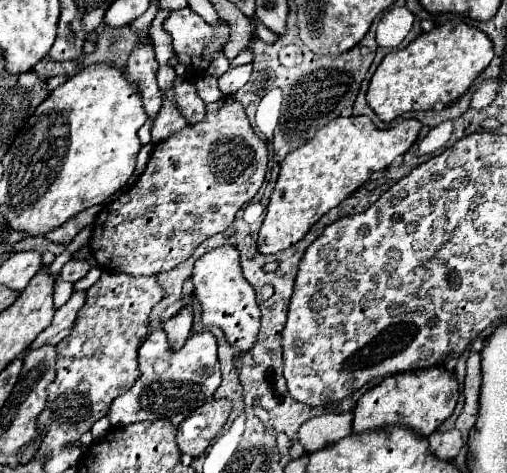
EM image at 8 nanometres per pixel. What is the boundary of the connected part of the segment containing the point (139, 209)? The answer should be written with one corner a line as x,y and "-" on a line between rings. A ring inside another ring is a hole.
233,95
205,105
205,119
189,125
189,129
181,129
181,133
173,133
169,141
153,145
151,159
139,181
97,215
89,241
93,259
105,271
131,273
135,277
159,275
177,267
189,259
205,239
225,231
233,223
235,213
249,203
263,185
265,171
267,145
253,133
243,105

